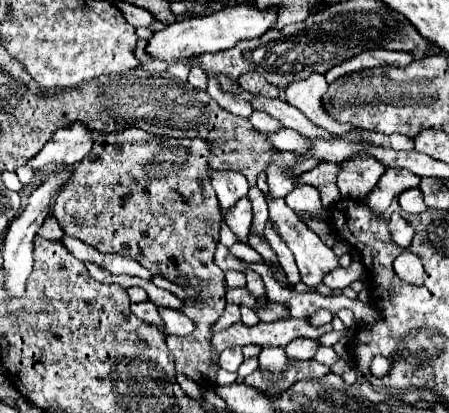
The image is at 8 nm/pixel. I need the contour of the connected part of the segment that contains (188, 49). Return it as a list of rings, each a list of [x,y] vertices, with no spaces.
[[[238,4],[222,8],[208,16],[194,16],[190,20],[176,20],[170,26],[164,26],[162,30],[156,30],[154,36],[148,40],[146,54],[154,60],[162,60],[166,64],[174,64],[182,58],[194,58],[202,56],[204,52],[218,52],[232,48],[236,42],[246,38],[260,38],[274,22],[276,22],[278,8],[260,10],[256,4]]]

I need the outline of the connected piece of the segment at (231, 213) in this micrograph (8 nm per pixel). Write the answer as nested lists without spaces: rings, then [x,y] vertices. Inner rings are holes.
[[[241,198],[236,202],[236,206],[224,212],[224,222],[232,228],[234,234],[240,236],[244,242],[248,236],[250,225],[253,218],[252,207],[248,198]]]

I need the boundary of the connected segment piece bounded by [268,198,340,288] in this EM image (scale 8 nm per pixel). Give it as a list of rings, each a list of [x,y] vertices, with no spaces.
[[[268,200],[268,210],[270,210],[270,222],[272,222],[272,228],[276,230],[276,234],[286,242],[286,246],[292,250],[294,258],[296,258],[296,264],[300,268],[300,274],[302,274],[302,282],[310,288],[318,286],[324,278],[324,274],[328,274],[330,270],[338,268],[340,262],[338,262],[338,256],[332,252],[332,248],[328,248],[300,218],[294,210],[290,210],[286,206],[284,200]]]

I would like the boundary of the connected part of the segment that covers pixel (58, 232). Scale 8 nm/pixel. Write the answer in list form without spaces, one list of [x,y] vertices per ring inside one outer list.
[[[48,214],[48,220],[44,220],[44,224],[42,224],[38,236],[42,236],[42,238],[50,238],[50,240],[60,240],[62,234],[64,234],[64,232],[62,232],[60,224],[56,224],[56,218],[54,218],[52,214]]]

